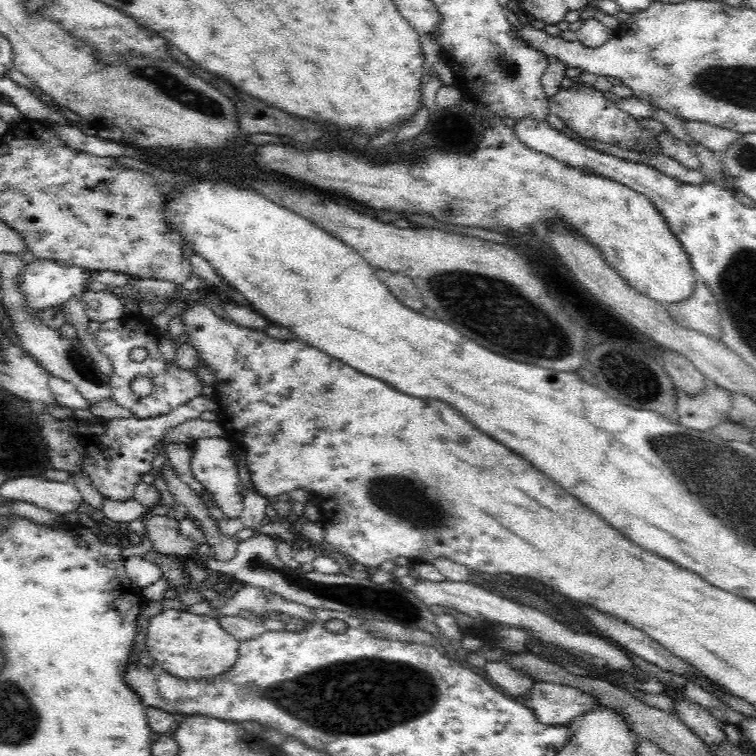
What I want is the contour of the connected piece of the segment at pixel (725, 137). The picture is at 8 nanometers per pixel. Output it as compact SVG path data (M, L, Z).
M686 121L686 130L695 142L703 144L712 153L724 151L732 142L736 142L738 138L742 138L743 134L713 126L707 123Z

